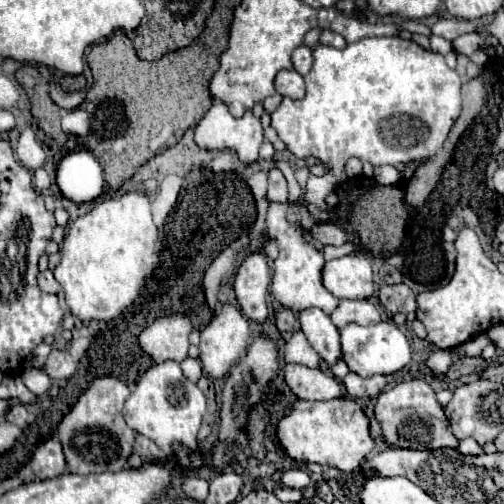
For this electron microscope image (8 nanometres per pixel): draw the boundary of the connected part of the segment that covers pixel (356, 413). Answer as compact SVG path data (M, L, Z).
M336 398L324 402L306 400L296 402L290 414L278 422L278 438L292 460L316 462L320 466L336 468L348 476L374 474L372 470L364 468L368 454L376 446L370 436L370 420L362 412L358 402L352 398Z

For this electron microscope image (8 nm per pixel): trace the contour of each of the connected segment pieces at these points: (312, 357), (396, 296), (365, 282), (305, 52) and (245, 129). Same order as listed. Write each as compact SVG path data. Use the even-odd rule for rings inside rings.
M300 330L294 332L292 338L286 342L284 360L294 362L294 364L304 364L308 368L320 368L318 354L308 346L308 342L306 342L304 334L300 334Z
M396 284L396 286L380 286L380 304L384 310L390 314L396 312L414 312L416 310L416 294L406 286L406 284Z
M362 254L330 260L324 266L324 286L336 298L366 300L374 294L374 274Z
M300 46L292 52L292 64L294 64L294 70L302 76L306 76L312 68L312 50L308 50L306 46Z
M214 102L212 108L206 112L206 116L198 122L194 130L194 142L202 150L226 150L228 148L238 156L242 164L252 164L258 160L258 150L260 150L260 144L264 142L262 124L250 110L240 120L236 120L228 112L228 106L224 106L222 102Z

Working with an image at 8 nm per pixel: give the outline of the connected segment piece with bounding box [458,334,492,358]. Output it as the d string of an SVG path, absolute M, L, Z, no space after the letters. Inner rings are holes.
M482 334L478 338L472 338L472 340L464 342L462 346L458 346L458 350L460 350L462 358L478 358L488 344L492 344L492 340L486 334Z

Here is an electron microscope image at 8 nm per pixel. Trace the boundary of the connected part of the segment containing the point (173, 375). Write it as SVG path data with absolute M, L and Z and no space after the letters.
M168 360L152 366L142 374L138 384L134 386L134 392L124 404L124 420L130 428L154 440L168 456L172 456L172 442L180 442L184 446L182 456L186 456L198 446L196 434L200 430L204 410L206 398L200 388L182 374L178 362Z

